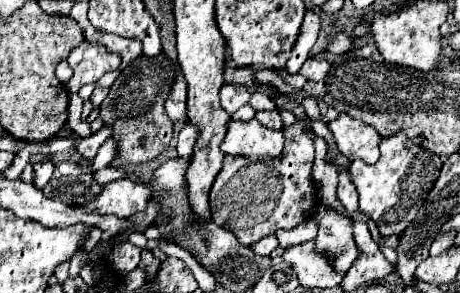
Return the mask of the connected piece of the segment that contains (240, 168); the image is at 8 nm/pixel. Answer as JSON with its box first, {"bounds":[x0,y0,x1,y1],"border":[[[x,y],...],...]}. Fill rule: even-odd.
{"bounds":[211,122,319,246],"border":[[[299,122],[285,128],[283,134],[285,148],[281,158],[245,160],[239,156],[225,156],[223,168],[211,186],[211,220],[221,228],[231,230],[243,246],[251,246],[259,238],[273,234],[277,228],[295,228],[309,218],[313,206],[319,202],[317,188],[311,178],[311,162],[315,154],[313,138],[303,132]]]}

